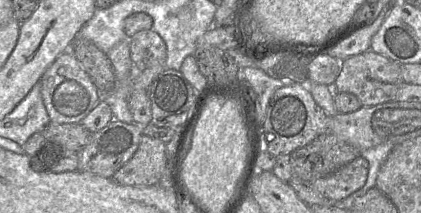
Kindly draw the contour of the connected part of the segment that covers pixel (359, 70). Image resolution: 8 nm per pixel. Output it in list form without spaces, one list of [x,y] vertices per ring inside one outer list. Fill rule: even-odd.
[[[368,50],[342,61],[341,72],[333,84],[335,93],[348,92],[354,94],[362,106],[375,106],[395,100],[395,96],[404,83],[401,78],[401,64]]]

